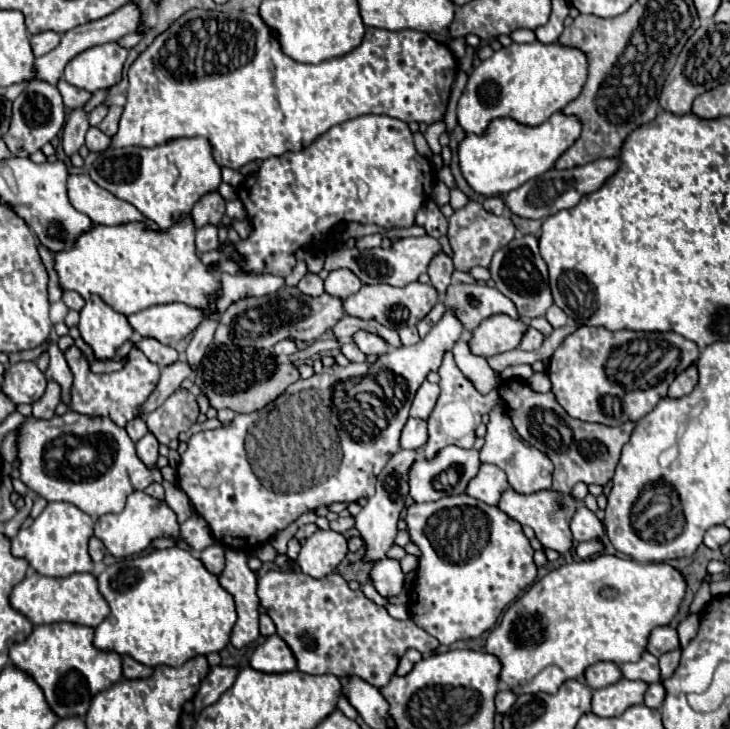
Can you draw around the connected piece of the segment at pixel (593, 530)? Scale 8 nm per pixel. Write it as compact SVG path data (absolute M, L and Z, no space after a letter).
M579 506L571 520L571 532L577 542L585 542L585 540L601 538L605 534L605 528L603 528L601 520L589 508Z

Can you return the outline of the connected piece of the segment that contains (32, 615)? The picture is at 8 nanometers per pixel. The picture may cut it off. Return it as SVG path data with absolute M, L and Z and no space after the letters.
M29 570L27 576L13 588L11 604L15 610L25 614L35 626L53 622L73 622L97 628L109 616L109 604L97 588L97 578L89 572L79 572L65 578L49 578L41 576L35 570Z

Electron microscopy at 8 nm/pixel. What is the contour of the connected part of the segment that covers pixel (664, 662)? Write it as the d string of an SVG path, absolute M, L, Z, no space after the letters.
M673 650L673 652L667 652L667 654L659 656L661 680L667 680L675 672L675 668L679 666L679 658L681 658L681 650Z

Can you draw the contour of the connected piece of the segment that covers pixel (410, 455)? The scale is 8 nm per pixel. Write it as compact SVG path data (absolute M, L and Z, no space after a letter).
M399 450L377 476L377 492L367 500L367 504L355 516L355 528L359 530L365 542L363 562L383 560L387 550L393 546L393 540L397 536L397 520L405 506L405 498L409 494L407 492L407 468L411 466L411 460L415 460L415 456L417 456L415 450Z

